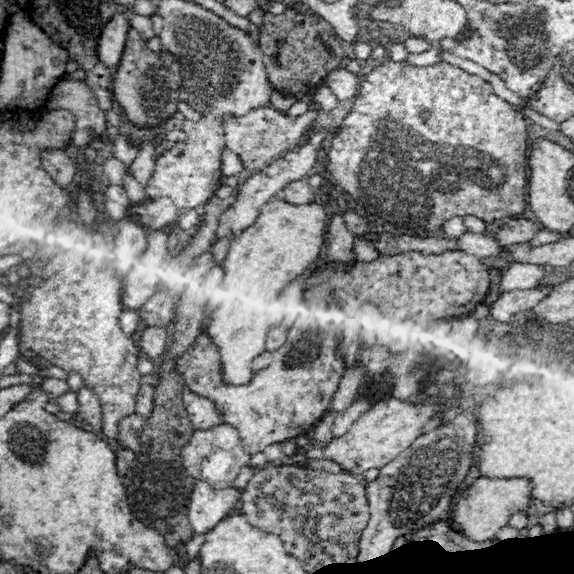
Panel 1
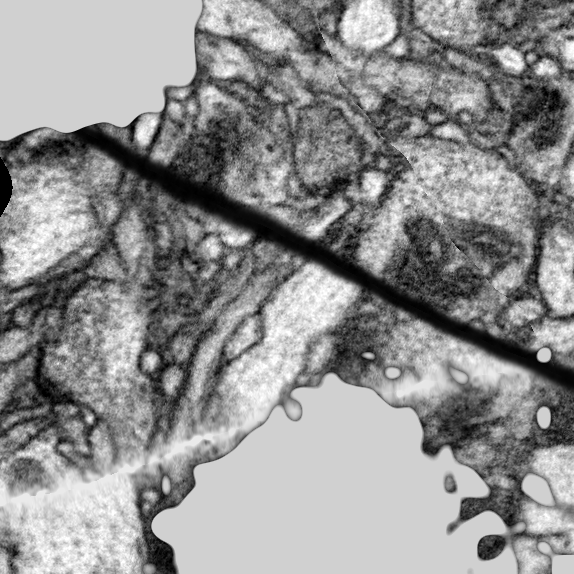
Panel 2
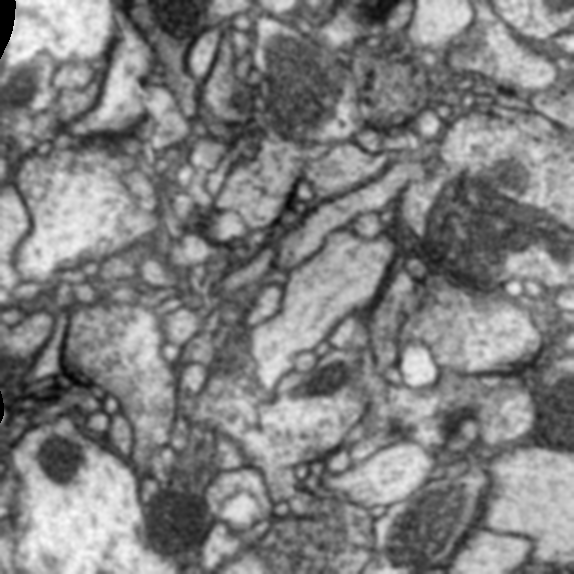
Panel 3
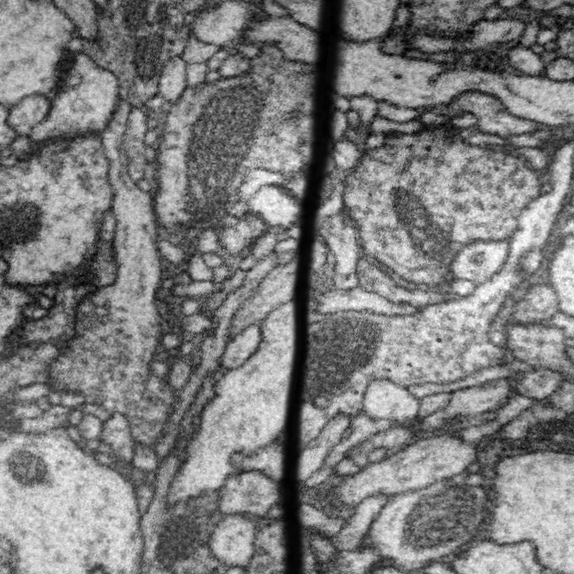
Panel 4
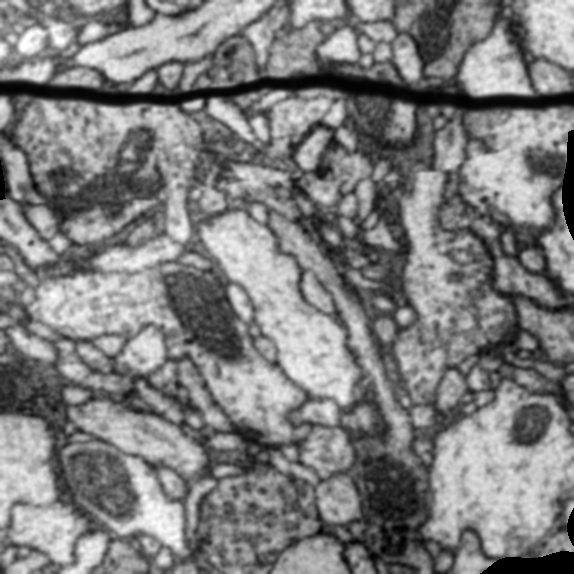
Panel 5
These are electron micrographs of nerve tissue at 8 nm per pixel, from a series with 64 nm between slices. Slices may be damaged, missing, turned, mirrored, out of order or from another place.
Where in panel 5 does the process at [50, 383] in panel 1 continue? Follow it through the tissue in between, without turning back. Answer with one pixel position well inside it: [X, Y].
[476, 380]

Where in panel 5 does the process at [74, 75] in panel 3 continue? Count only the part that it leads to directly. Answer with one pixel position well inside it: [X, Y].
[552, 83]

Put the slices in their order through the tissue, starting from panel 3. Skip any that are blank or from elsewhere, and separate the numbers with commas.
3, 1, 2, 5, 4

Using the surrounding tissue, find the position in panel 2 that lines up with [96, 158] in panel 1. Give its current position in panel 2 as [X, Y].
[147, 192]

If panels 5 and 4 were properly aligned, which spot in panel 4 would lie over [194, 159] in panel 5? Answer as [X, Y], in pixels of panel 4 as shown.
[351, 216]

